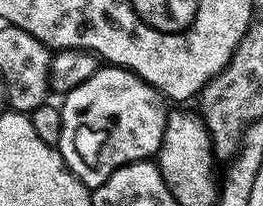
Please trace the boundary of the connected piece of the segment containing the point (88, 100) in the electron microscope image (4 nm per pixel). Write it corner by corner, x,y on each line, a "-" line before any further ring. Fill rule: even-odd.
98,66
90,79
63,96
59,106
63,117
61,156
71,173
90,189
103,185
123,165
152,160
161,148
166,100
149,83
122,67

